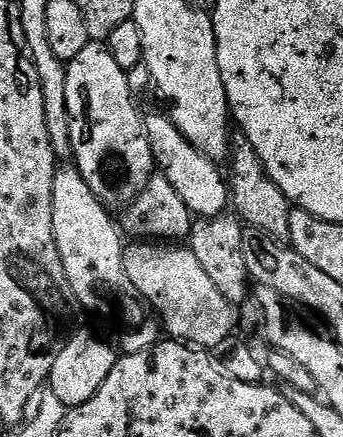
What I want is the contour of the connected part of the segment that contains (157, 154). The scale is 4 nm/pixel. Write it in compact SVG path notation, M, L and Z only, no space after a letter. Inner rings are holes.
M146 112L143 115L143 128L149 137L149 149L153 149L158 174L164 175L169 185L177 189L177 194L180 195L181 201L185 201L192 216L211 219L215 215L224 214L229 207L229 183L224 172L223 175L219 172L220 164L187 141L181 129L173 125L170 114Z

